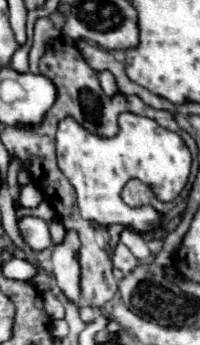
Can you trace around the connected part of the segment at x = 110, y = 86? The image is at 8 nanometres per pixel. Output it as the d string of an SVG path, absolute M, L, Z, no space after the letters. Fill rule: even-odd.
M100 72L100 86L106 94L116 94L118 88L116 88L116 82L114 82L114 76L110 72Z

